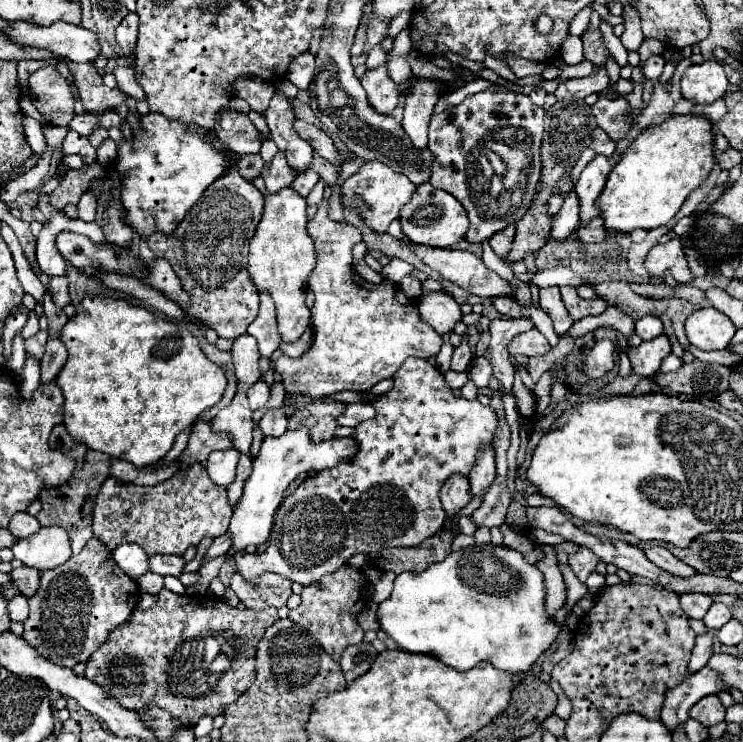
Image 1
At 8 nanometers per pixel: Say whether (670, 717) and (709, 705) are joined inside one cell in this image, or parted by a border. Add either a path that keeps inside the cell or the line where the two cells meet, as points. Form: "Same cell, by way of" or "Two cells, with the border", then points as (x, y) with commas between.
Two cells, with the border (689, 717), (690, 708), (692, 708), (692, 706), (694, 706), (696, 702), (699, 702), (702, 698), (704, 698), (704, 696), (715, 694)

